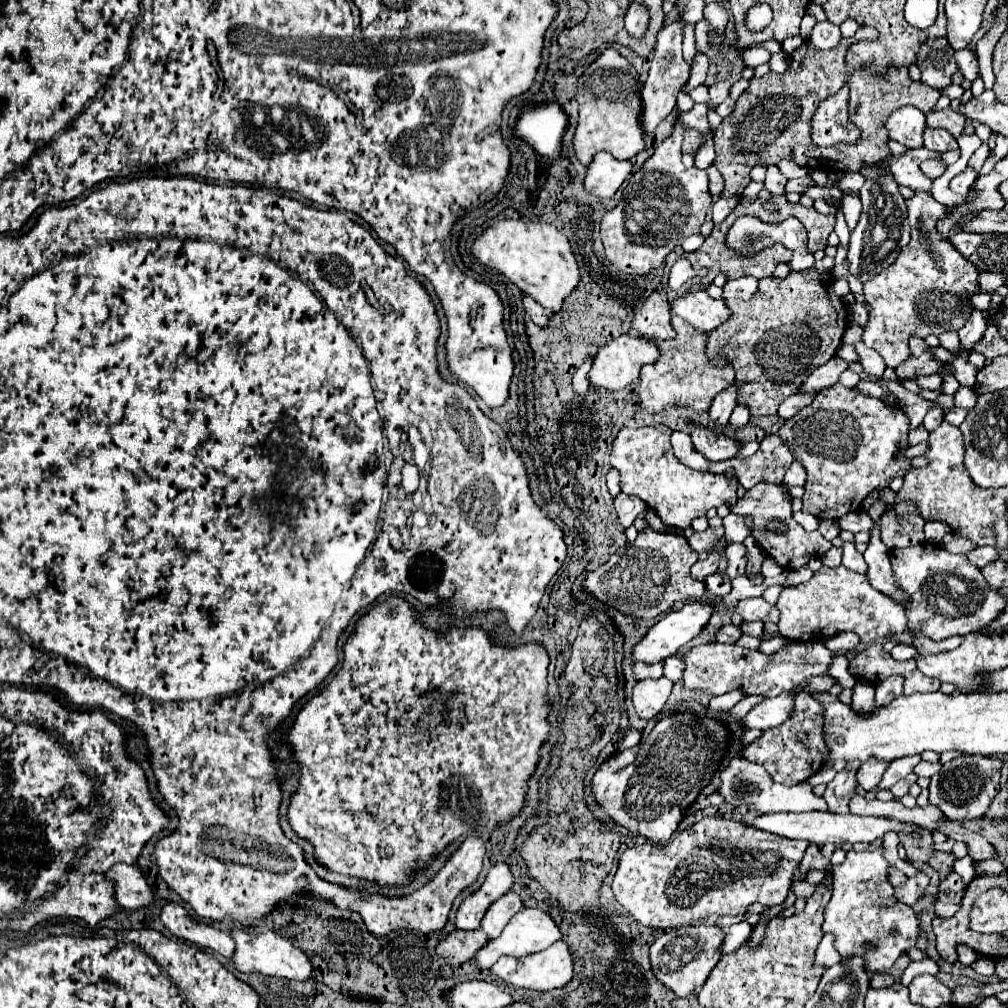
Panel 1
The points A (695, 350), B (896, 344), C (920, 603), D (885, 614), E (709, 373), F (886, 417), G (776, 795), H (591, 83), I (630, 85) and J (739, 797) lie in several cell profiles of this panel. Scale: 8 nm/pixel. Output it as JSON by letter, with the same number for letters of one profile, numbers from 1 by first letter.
{"A":1,"B":2,"C":3,"D":4,"E":1,"F":5,"G":6,"H":7,"I":7,"J":6}

